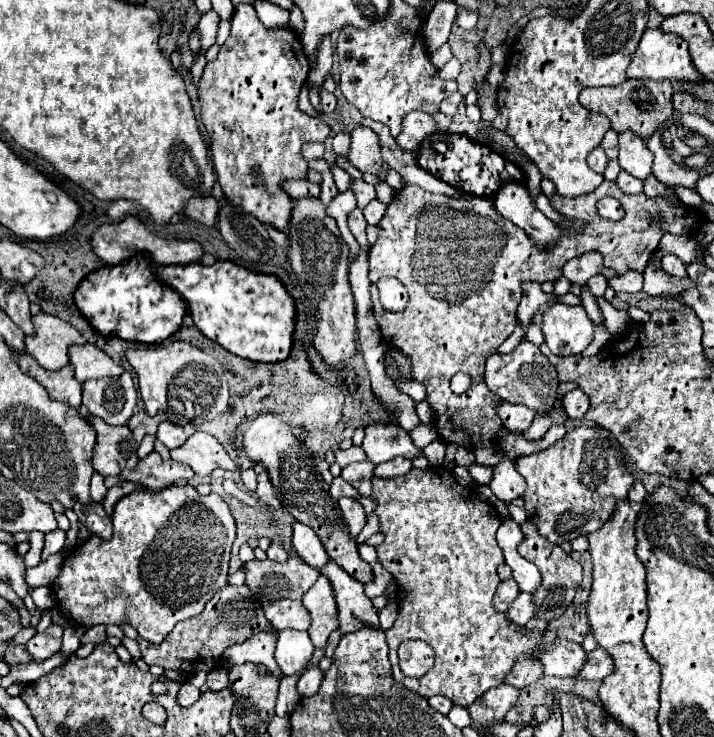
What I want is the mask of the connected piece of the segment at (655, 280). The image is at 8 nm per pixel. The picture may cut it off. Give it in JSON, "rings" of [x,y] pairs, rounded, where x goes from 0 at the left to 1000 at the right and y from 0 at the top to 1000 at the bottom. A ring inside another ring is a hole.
{"rings":[[[917,345],[912,350],[912,358],[906,358],[901,374],[903,374],[901,396],[909,402],[951,402],[954,396],[959,396],[976,385],[965,374],[945,377],[940,372],[934,372],[926,364],[926,347],[923,345]]]}

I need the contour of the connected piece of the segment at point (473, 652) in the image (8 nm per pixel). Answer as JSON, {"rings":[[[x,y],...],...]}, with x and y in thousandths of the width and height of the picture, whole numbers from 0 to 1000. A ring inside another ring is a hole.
{"rings":[[[620,632],[598,638],[576,635],[576,640],[567,646],[542,651],[525,646],[520,654],[520,676],[528,681],[525,697],[531,700],[534,725],[539,727],[539,735],[528,741],[528,757],[531,765],[550,779],[562,809],[562,814],[556,814],[556,841],[545,855],[539,855],[550,920],[556,925],[562,925],[570,936],[590,942],[592,947],[620,942],[634,955],[654,961],[685,934],[704,928],[718,901],[730,893],[741,893],[746,885],[755,885],[749,890],[761,901],[766,917],[805,917],[814,909],[822,890],[814,874],[786,866],[761,871],[761,858],[735,858],[732,849],[716,847],[707,830],[693,828],[690,809],[702,790],[696,782],[696,768],[704,765],[704,746],[693,730],[693,722],[702,714],[702,700],[688,684],[674,681],[662,665],[643,659],[634,640]],[[567,868],[595,868],[609,882],[609,901],[590,920],[573,920],[559,909],[556,879]]]}

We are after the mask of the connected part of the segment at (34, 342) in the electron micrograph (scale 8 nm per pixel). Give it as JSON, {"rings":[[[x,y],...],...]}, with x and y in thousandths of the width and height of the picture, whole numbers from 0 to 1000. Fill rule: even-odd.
{"rings":[[[55,423],[46,429],[49,453],[35,456],[35,475],[49,483],[49,488],[66,502],[88,499],[94,486],[94,472],[99,467],[116,467],[116,456],[91,434]]]}

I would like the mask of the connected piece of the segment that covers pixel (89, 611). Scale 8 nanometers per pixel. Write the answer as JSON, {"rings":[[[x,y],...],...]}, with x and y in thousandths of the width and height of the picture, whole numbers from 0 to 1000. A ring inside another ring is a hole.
{"rings":[[[268,657],[239,659],[225,668],[195,665],[161,684],[155,733],[127,727],[102,749],[102,754],[97,754],[83,782],[74,787],[74,803],[85,830],[105,849],[167,849],[178,844],[192,852],[200,868],[223,874],[248,844],[282,833],[298,806],[318,795],[318,765],[326,733],[329,706],[307,670],[282,673]]]}

